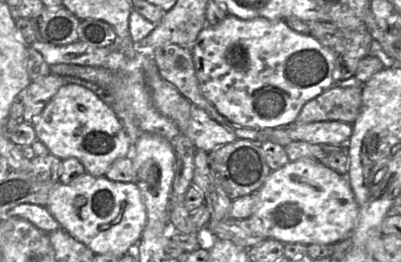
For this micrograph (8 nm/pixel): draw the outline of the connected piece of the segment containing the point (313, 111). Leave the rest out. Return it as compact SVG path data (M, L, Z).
M334 85L301 109L295 124L303 125L322 121L339 121L353 124L362 105L362 85L341 87Z

